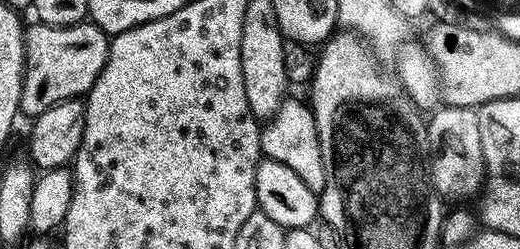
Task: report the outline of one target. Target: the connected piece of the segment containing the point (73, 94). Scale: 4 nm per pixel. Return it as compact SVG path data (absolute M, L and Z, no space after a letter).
M91 20L79 22L70 28L29 25L24 31L20 114L31 120L46 112L46 108L54 108L54 104L87 95L106 64L109 41L109 35L99 30Z

